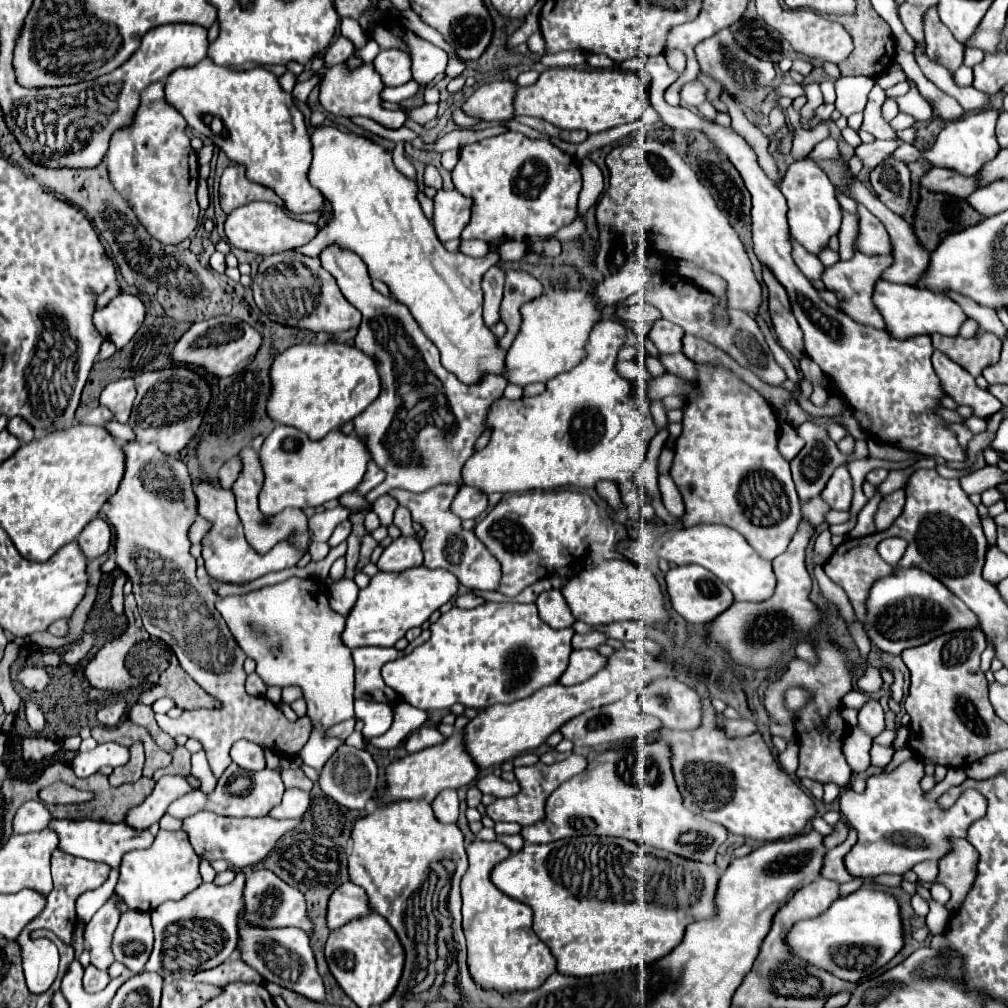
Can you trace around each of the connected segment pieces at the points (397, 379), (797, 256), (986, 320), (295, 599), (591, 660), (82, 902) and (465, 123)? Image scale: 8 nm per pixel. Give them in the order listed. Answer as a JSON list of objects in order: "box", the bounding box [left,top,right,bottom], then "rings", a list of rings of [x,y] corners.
[{"box":[319,243,507,503],"rings":[[[333,243],[321,251],[319,259],[337,279],[345,299],[361,311],[363,321],[355,347],[375,359],[381,377],[379,397],[353,421],[357,433],[367,437],[373,459],[387,473],[387,479],[369,493],[369,501],[373,503],[379,495],[389,493],[389,489],[425,493],[437,485],[463,487],[461,469],[475,453],[475,443],[483,433],[489,409],[503,395],[507,381],[491,373],[483,381],[477,381],[477,385],[461,383],[453,373],[443,369],[439,351],[419,329],[411,311],[373,289],[367,267],[355,253]]]},{"box":[791,237,823,281],"rings":[[[791,237],[791,257],[797,263],[797,267],[803,271],[803,275],[811,281],[819,279],[823,273],[823,263],[819,261],[817,255],[809,253],[807,249],[803,249],[803,245],[799,245],[793,237]]]},{"box":[949,293,1007,341],"rings":[[[949,293],[949,295],[951,295],[955,301],[959,301],[961,309],[967,313],[967,317],[975,319],[983,331],[995,333],[1001,341],[1007,337],[1007,329],[1003,327],[1003,323],[999,321],[999,317],[997,317],[995,311],[991,311],[991,309],[987,309],[987,307],[981,307],[981,305],[977,305],[975,301],[971,301],[971,299],[963,297],[963,295],[957,295],[957,293]]]},{"box":[217,577,353,771],"rings":[[[291,577],[245,595],[229,595],[217,601],[217,611],[223,615],[243,653],[255,659],[255,673],[267,687],[301,687],[309,717],[313,719],[313,733],[299,751],[299,757],[305,765],[321,771],[331,753],[341,745],[339,739],[325,739],[323,731],[353,717],[353,661],[351,651],[339,637],[345,617],[331,609],[327,585],[311,581],[317,589],[313,591],[299,583],[299,579]]]},{"box":[561,649,607,685],"rings":[[[579,649],[573,651],[569,657],[569,667],[561,675],[561,685],[575,685],[589,677],[593,677],[597,671],[601,671],[607,665],[607,657],[599,655],[593,649]]]},{"box":[77,869,119,923],"rings":[[[111,869],[107,881],[93,891],[85,891],[79,899],[77,899],[77,917],[79,923],[85,923],[93,917],[95,911],[99,911],[99,907],[105,903],[105,897],[114,893],[115,886],[118,882],[119,871]]]},{"box":[453,109,481,127],"rings":[[[455,109],[455,113],[453,113],[453,121],[455,121],[459,127],[475,127],[475,125],[479,125],[479,123],[481,123],[479,119],[467,117],[461,109]]]}]

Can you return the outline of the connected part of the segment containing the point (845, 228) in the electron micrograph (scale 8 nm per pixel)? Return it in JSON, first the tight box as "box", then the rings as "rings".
{"box":[839,211,857,259],"rings":[[[843,211],[843,219],[841,219],[841,229],[839,229],[839,255],[841,259],[851,259],[855,249],[853,249],[853,241],[857,237],[857,215]]]}

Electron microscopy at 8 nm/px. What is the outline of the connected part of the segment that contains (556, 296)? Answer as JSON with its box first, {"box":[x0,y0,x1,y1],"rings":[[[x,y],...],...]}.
{"box":[503,277,636,387],"rings":[[[607,277],[599,283],[599,287],[595,289],[595,299],[591,299],[583,291],[561,291],[551,287],[549,291],[545,291],[543,297],[527,303],[521,309],[523,325],[511,349],[507,351],[503,377],[509,383],[525,387],[529,383],[547,383],[559,373],[565,373],[567,369],[575,367],[583,359],[583,345],[587,341],[587,333],[595,323],[601,321],[601,311],[597,311],[597,303],[617,305],[623,301],[620,305],[627,307],[636,303],[631,295],[633,291],[629,289],[629,283],[615,277]]]}

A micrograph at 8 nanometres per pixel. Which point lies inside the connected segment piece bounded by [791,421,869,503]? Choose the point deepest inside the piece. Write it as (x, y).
(811, 469)

